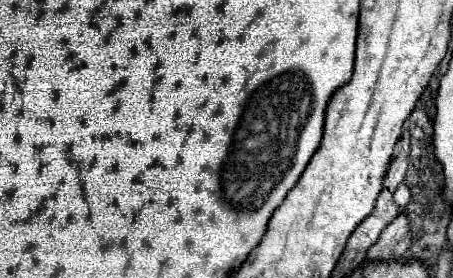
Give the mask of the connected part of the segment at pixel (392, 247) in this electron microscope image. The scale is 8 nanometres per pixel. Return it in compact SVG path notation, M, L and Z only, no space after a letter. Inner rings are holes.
M398 215L396 221L384 229L380 241L368 249L366 261L384 261L384 259L394 261L398 257L404 257L408 245L410 245L410 233L406 225L406 217Z

